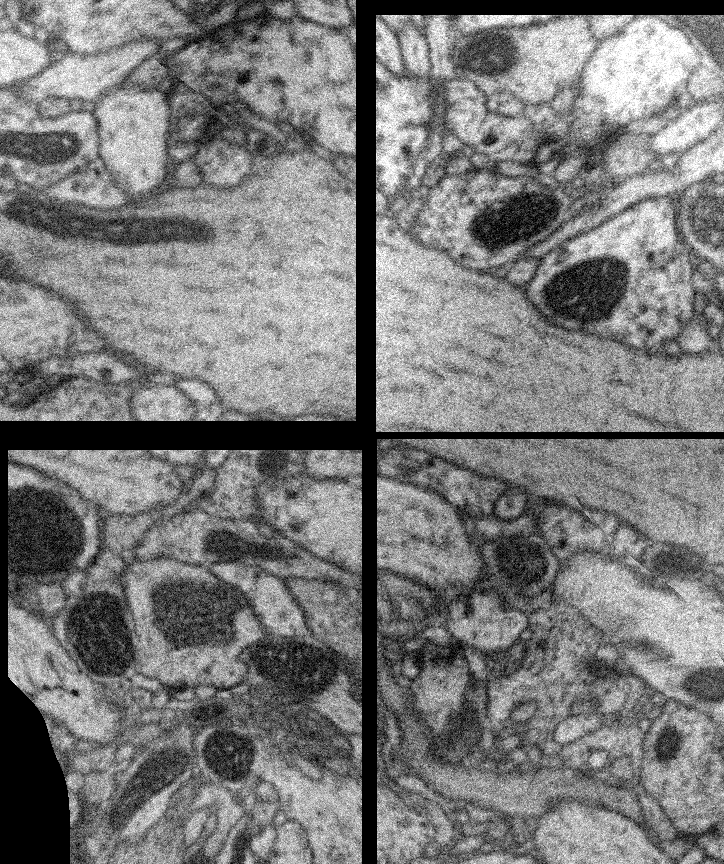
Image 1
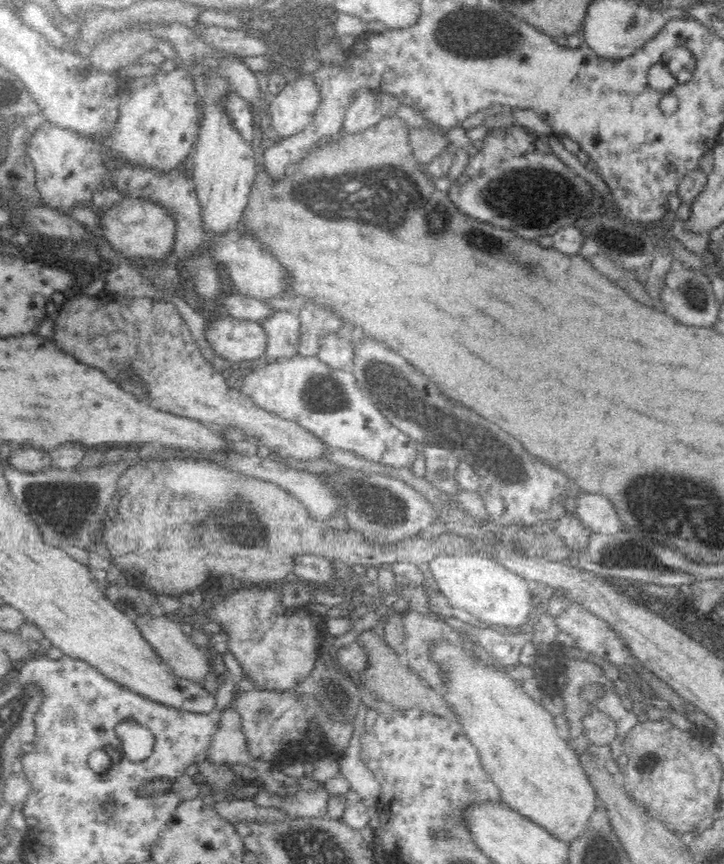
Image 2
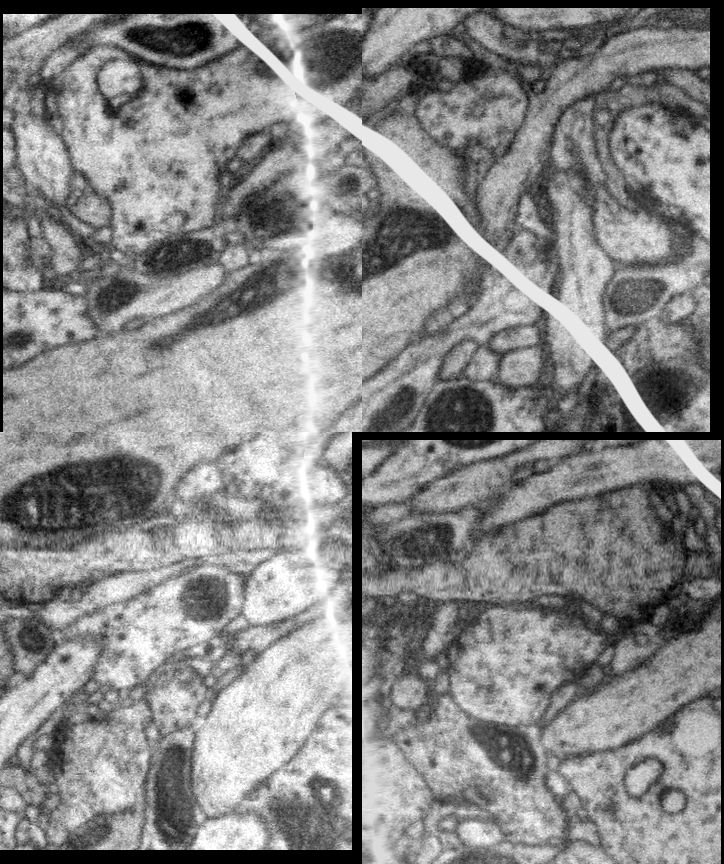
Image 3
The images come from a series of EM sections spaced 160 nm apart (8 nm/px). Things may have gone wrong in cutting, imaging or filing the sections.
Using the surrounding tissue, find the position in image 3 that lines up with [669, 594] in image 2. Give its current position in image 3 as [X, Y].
[109, 580]

